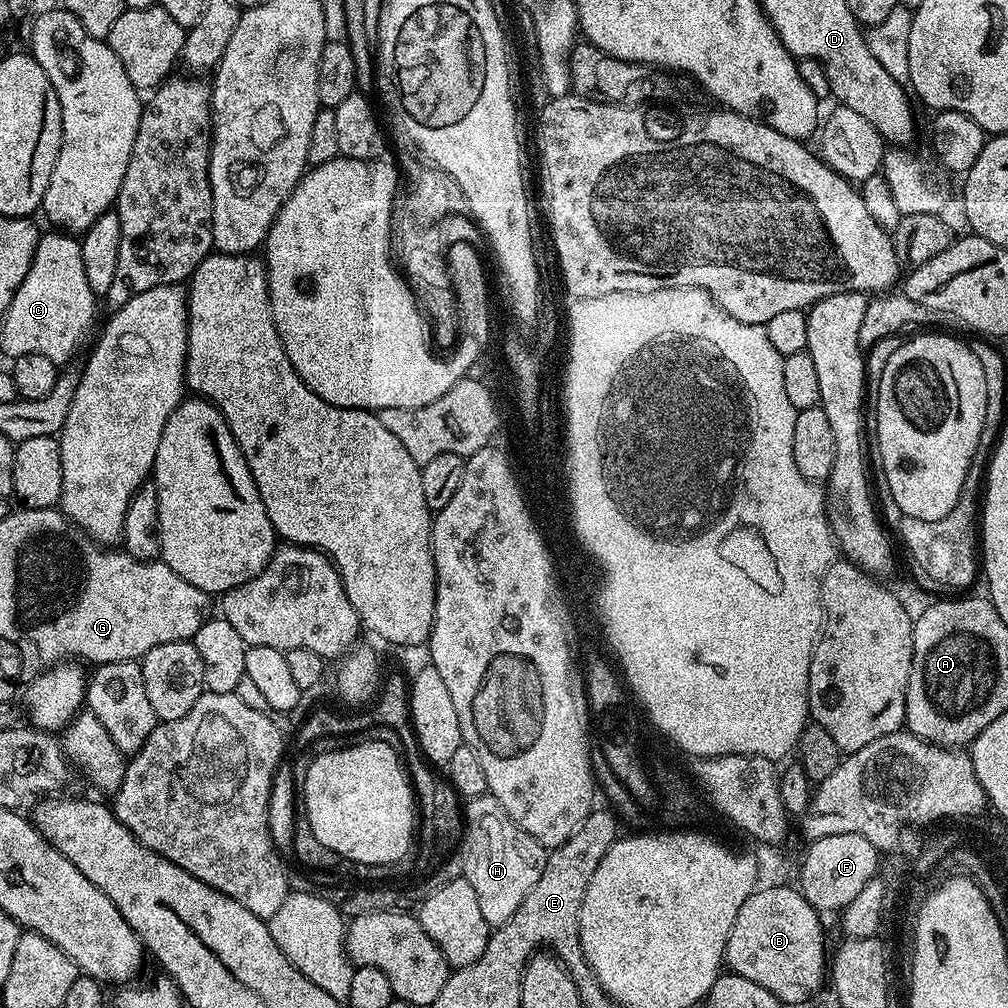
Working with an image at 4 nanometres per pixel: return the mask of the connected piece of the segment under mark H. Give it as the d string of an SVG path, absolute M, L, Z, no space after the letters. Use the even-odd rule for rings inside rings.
M492 795L471 797L463 805L463 809L463 879L468 880L470 886L474 886L474 894L478 894L478 907L482 910L482 918L486 918L489 926L499 926L514 918L514 910L522 906L522 898L526 898L534 882L542 878L548 852L543 844L530 838L526 830L513 822L510 814L502 810L502 806Z

